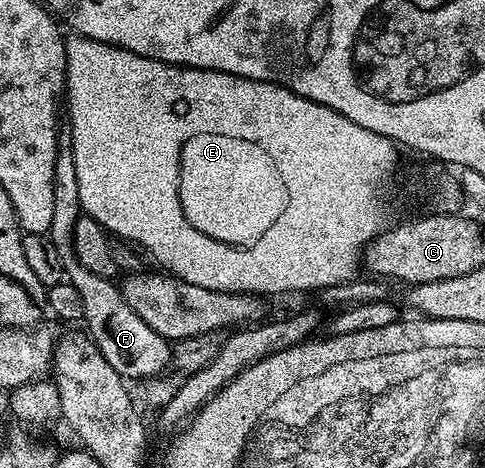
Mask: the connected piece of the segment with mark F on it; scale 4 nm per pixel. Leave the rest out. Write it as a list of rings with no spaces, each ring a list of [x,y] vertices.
[[[59,133],[54,173],[56,193],[48,237],[52,240],[52,244],[56,244],[56,252],[60,256],[65,277],[76,288],[76,292],[80,292],[81,321],[86,322],[85,333],[100,348],[100,356],[104,356],[104,360],[108,360],[108,364],[116,368],[116,372],[123,380],[131,380],[130,378],[145,380],[165,375],[172,362],[172,346],[168,339],[152,332],[152,328],[148,328],[148,324],[144,324],[144,320],[140,320],[140,316],[136,316],[136,312],[128,308],[117,281],[96,276],[96,272],[88,272],[88,268],[84,268],[84,264],[76,260],[72,232],[76,220],[84,214],[80,204],[80,184],[76,184],[78,164],[79,159],[76,157],[69,133]]]

